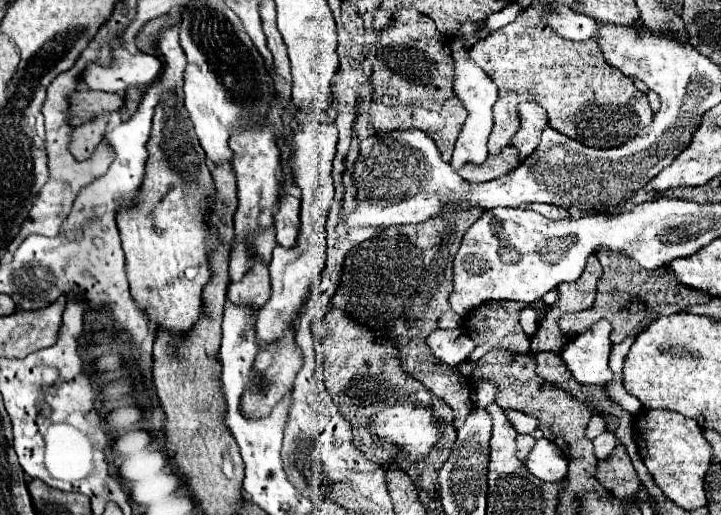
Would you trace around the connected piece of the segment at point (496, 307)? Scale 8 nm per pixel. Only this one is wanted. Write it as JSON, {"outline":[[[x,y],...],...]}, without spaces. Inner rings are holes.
{"outline":[[[489,302],[471,310],[461,326],[463,332],[467,332],[467,336],[475,342],[471,362],[483,358],[491,348],[507,348],[513,352],[529,354],[531,338],[523,334],[519,314],[521,310],[509,312],[503,302]]]}

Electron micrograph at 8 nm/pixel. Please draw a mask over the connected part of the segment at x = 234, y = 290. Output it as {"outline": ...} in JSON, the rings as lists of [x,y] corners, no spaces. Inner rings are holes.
{"outline":[[[254,262],[250,270],[239,282],[229,284],[229,300],[231,302],[249,302],[251,306],[261,308],[271,296],[271,280],[269,269],[260,262]]]}

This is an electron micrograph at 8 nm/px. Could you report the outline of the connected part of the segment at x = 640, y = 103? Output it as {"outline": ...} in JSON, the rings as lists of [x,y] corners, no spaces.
{"outline":[[[531,4],[519,18],[499,30],[493,30],[489,36],[481,38],[471,48],[471,58],[491,76],[491,80],[499,86],[499,98],[493,106],[493,130],[489,136],[489,152],[499,154],[505,146],[509,146],[511,138],[519,130],[519,102],[537,102],[541,104],[549,114],[549,126],[577,142],[583,142],[585,146],[593,148],[611,148],[619,146],[627,140],[631,140],[643,126],[647,126],[653,120],[653,110],[649,106],[649,100],[643,92],[639,92],[633,84],[633,78],[625,76],[621,70],[607,64],[607,58],[603,50],[599,50],[599,42],[595,38],[583,40],[583,42],[571,42],[565,38],[559,38],[555,30],[551,30],[547,24],[543,24],[545,6],[537,4],[537,8]]]}

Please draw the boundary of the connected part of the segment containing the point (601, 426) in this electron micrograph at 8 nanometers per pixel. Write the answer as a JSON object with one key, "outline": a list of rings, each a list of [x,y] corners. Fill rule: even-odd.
{"outline":[[[593,416],[591,418],[591,422],[589,422],[589,426],[587,426],[587,438],[595,438],[595,436],[599,436],[599,434],[603,434],[607,428],[605,428],[605,420],[601,418],[601,416]]]}

